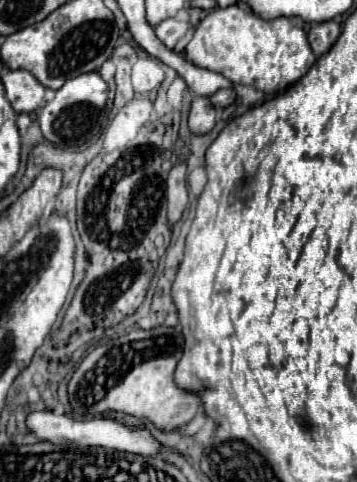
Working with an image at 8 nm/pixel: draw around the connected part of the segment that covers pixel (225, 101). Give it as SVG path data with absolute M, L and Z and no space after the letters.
M220 89L220 91L216 91L216 93L210 97L212 105L214 105L218 111L222 111L222 109L228 107L230 103L234 103L234 99L236 99L234 89Z

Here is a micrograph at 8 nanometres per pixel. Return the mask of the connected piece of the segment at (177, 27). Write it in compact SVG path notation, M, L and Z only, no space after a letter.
M172 17L172 19L162 21L154 31L156 31L158 39L160 39L166 47L174 49L174 45L186 35L188 29L190 29L190 23L188 23L188 21L178 21L178 19Z

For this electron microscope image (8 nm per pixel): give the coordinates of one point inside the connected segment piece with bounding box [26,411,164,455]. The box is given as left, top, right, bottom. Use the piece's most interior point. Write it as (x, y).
(47, 426)

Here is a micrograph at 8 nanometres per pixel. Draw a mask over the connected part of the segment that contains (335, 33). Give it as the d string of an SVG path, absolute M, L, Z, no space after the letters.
M326 21L326 23L318 23L310 29L308 33L308 43L314 51L316 57L324 55L340 37L340 25L336 21Z

